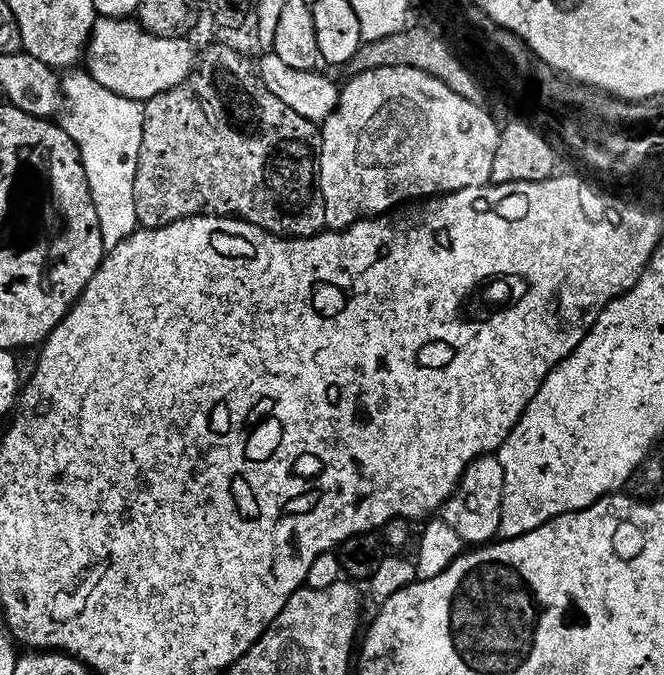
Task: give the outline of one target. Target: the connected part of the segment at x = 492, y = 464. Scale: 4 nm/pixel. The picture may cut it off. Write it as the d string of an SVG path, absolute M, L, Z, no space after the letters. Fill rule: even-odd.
M495 455L480 456L470 464L460 480L460 485L442 509L443 523L447 524L449 532L458 534L458 538L468 546L483 546L491 544L500 536L502 522L502 506L504 505L504 471Z

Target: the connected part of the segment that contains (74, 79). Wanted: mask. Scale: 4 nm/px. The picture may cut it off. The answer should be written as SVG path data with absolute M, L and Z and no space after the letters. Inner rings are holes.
M76 74L65 75L68 77L62 80L62 100L66 105L62 127L80 151L92 201L98 210L104 246L111 250L124 244L138 231L140 219L134 206L134 182L142 150L144 104L138 100L126 100L98 86L87 74L72 75Z

